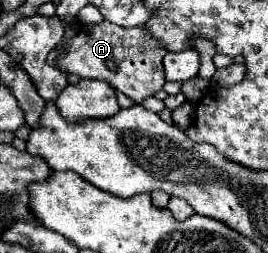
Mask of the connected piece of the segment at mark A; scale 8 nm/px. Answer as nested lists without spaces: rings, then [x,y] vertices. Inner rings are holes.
[[[113,23],[81,25],[77,35],[65,47],[65,55],[57,59],[57,67],[65,73],[77,73],[85,79],[107,81],[113,89],[125,93],[133,103],[141,103],[153,97],[165,85],[165,73],[161,59],[165,49],[157,47],[143,27],[117,27]]]

